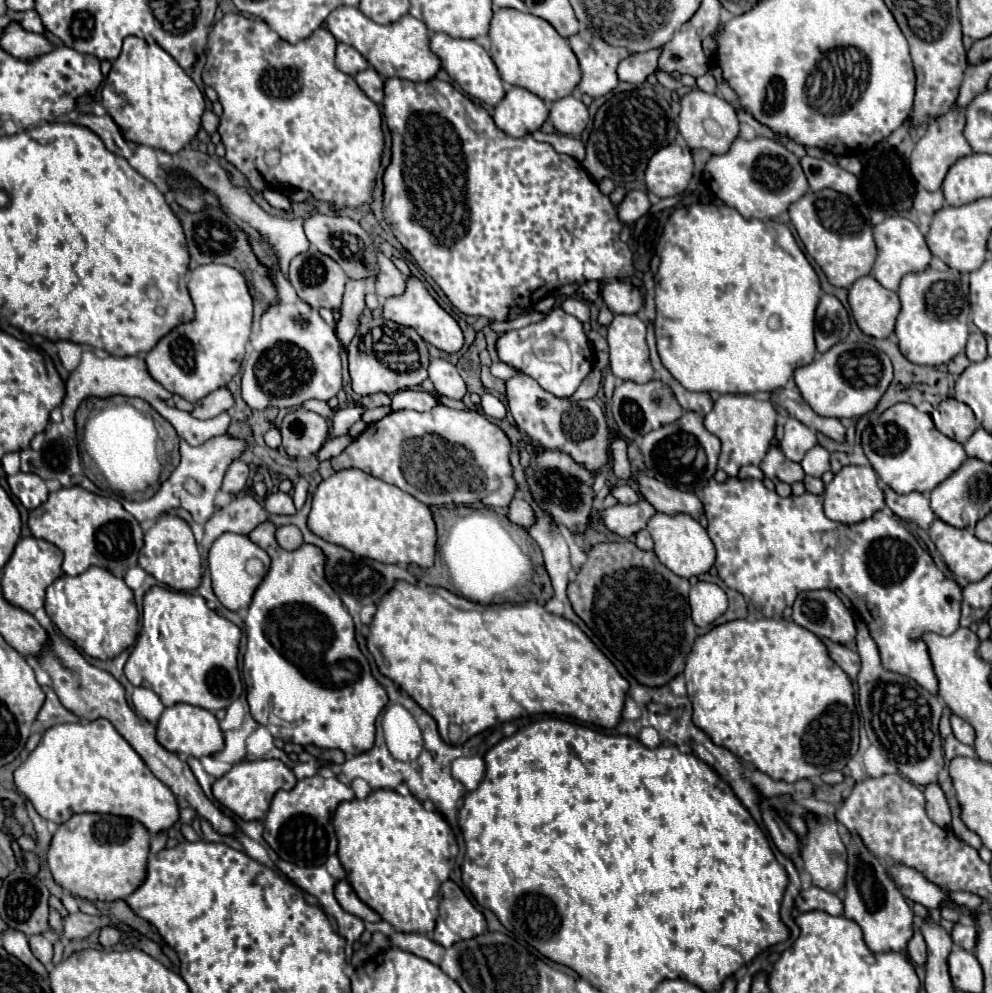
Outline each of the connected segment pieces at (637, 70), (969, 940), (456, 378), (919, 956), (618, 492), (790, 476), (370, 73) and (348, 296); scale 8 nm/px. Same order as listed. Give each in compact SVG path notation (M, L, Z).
M652 49L646 53L636 53L630 55L628 59L618 63L618 79L626 81L626 83L634 83L640 85L646 81L646 77L650 73L654 73L654 69L658 67L658 57L660 57L662 49Z
M956 923L952 929L952 941L966 951L974 951L976 945L976 925L974 923Z
M434 357L430 361L430 367L428 367L428 375L430 375L430 381L434 383L434 389L444 395L444 397L450 397L450 399L462 399L468 391L466 391L466 385L458 373L458 369L446 361L446 359L440 359L440 357Z
M914 929L914 937L908 943L908 957L916 963L916 965L924 965L926 963L926 943L924 937L918 929Z
M630 485L614 487L614 489L612 489L612 495L618 499L618 503L624 503L624 505L632 505L632 503L638 501L638 493L636 493Z
M770 447L764 461L760 463L760 469L765 478L774 479L774 477L778 477L784 483L796 483L796 481L804 479L804 469L798 463L786 459L784 453L778 451L776 447Z
M368 67L366 71L356 73L354 79L356 79L358 87L364 91L366 97L370 97L374 103L382 103L382 99L384 99L384 81L372 67Z
M348 279L342 301L342 319L336 327L338 339L344 343L344 347L348 345L348 341L352 341L352 333L356 333L356 325L360 323L358 317L364 311L364 291L366 279Z

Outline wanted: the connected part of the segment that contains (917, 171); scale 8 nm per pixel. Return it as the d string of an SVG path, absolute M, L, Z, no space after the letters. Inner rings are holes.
M952 105L948 113L940 115L936 121L932 121L926 127L926 135L916 143L916 147L910 155L910 173L926 191L938 191L950 165L954 165L960 157L966 157L972 153L972 147L968 145L968 141L962 135L964 121L966 121L964 111L958 109L956 105Z

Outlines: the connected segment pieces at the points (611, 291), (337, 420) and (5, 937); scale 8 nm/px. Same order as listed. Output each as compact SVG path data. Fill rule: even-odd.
M608 281L602 285L602 299L606 307L614 313L638 313L642 307L640 291L626 281Z
M354 405L354 407L344 407L344 409L336 409L334 417L332 417L332 435L346 435L350 431L350 427L360 419L362 415L362 407Z
M6 929L2 931L2 945L8 953L12 953L14 957L18 957L24 965L28 965L34 973L44 975L44 965L40 965L40 961L36 961L36 957L32 955L32 951L28 949L28 939L24 933L16 931L16 929Z

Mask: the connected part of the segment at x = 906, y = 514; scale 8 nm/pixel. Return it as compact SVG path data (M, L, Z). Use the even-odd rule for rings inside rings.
M886 489L884 495L886 495L886 505L900 519L914 521L922 529L928 529L932 525L932 521L936 519L934 511L930 509L928 497L922 495L922 493L914 491L914 493L908 493L908 495L898 495L892 489Z

